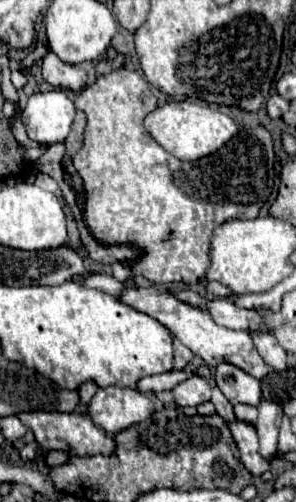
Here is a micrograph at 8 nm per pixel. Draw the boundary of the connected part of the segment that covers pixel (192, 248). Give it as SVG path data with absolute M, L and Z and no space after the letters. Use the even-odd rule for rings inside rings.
M53 52L43 58L41 64L43 80L55 88L73 90L77 94L75 108L83 110L87 116L87 126L83 132L83 148L73 156L73 164L85 184L85 224L93 238L107 246L131 244L139 248L139 258L133 264L133 276L147 278L153 284L195 284L205 278L209 270L209 244L213 228L237 220L237 218L257 218L261 206L271 196L273 188L273 138L263 128L241 128L219 154L203 158L195 164L181 162L169 152L165 152L145 128L145 116L153 112L159 102L149 90L149 82L141 78L135 70L117 68L109 74L97 76L89 84L89 76L79 66L69 66L61 62ZM197 172L197 178L189 180L189 174Z

